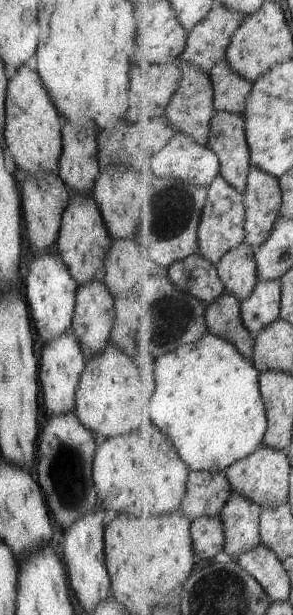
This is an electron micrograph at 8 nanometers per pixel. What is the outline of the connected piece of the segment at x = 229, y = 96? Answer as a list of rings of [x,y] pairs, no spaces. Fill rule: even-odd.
[[[227,61],[214,66],[209,76],[217,96],[216,112],[244,116],[248,98],[253,91],[253,83],[238,75]]]

